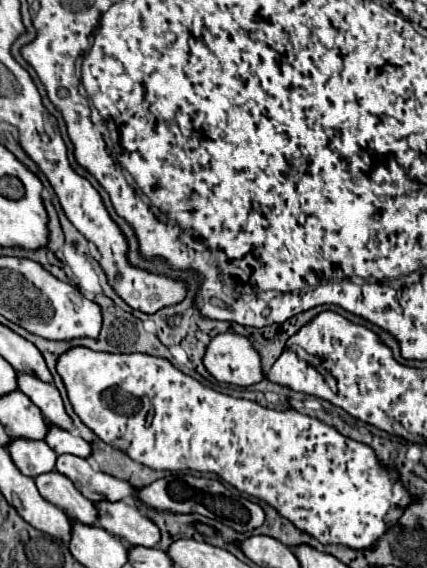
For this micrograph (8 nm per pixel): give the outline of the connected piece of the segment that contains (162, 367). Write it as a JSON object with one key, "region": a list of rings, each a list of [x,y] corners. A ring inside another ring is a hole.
{"region":[[[75,347],[59,357],[57,371],[63,377],[75,413],[111,447],[151,469],[215,473],[235,489],[265,501],[299,531],[309,533],[323,545],[373,551],[379,539],[389,531],[389,511],[409,505],[409,493],[405,491],[399,473],[385,467],[369,445],[343,437],[335,427],[323,425],[319,419],[295,409],[277,411],[255,401],[235,399],[213,391],[181,373],[169,359],[143,353],[99,353]]]}

